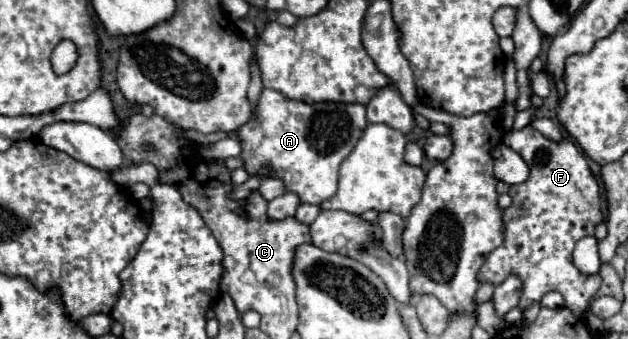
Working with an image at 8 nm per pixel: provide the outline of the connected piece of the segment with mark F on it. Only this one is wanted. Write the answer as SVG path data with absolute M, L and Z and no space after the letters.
M528 125L520 131L510 131L504 143L520 153L528 163L530 175L524 183L508 189L512 205L502 211L504 241L480 267L478 281L498 285L508 275L516 275L522 281L520 311L538 303L544 293L558 291L574 315L584 315L602 279L600 275L584 277L572 263L572 251L582 237L594 235L596 225L604 221L598 179L592 175L584 153L566 137L552 141Z

